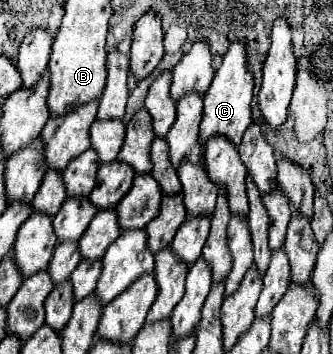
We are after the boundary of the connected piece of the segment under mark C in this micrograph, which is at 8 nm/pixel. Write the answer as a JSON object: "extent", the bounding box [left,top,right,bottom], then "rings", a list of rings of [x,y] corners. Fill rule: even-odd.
{"extent":[198,41,254,153],"rings":[[[236,41],[230,45],[228,53],[224,55],[222,65],[212,79],[212,85],[210,85],[208,93],[204,95],[204,113],[202,113],[200,139],[198,139],[202,145],[202,153],[204,153],[206,141],[216,135],[226,137],[234,145],[240,143],[244,131],[252,123],[252,113],[250,113],[252,89],[254,89],[254,83],[252,83],[252,73],[246,67],[246,49],[244,49],[242,41]]]}

